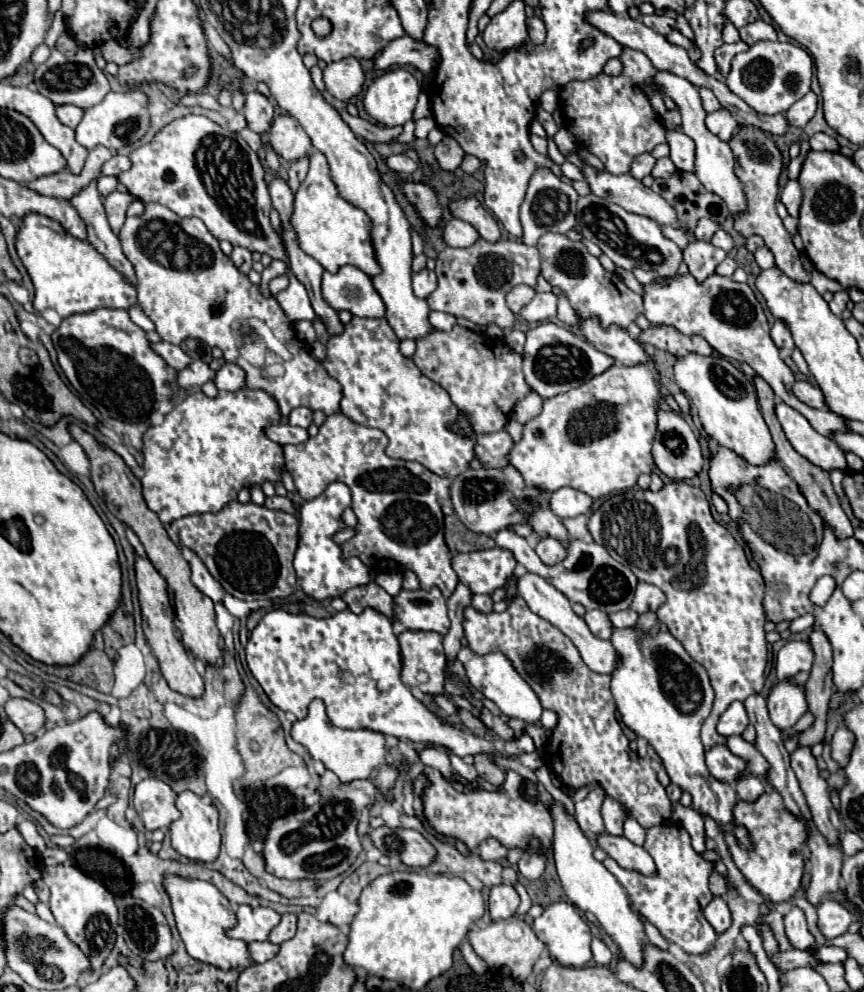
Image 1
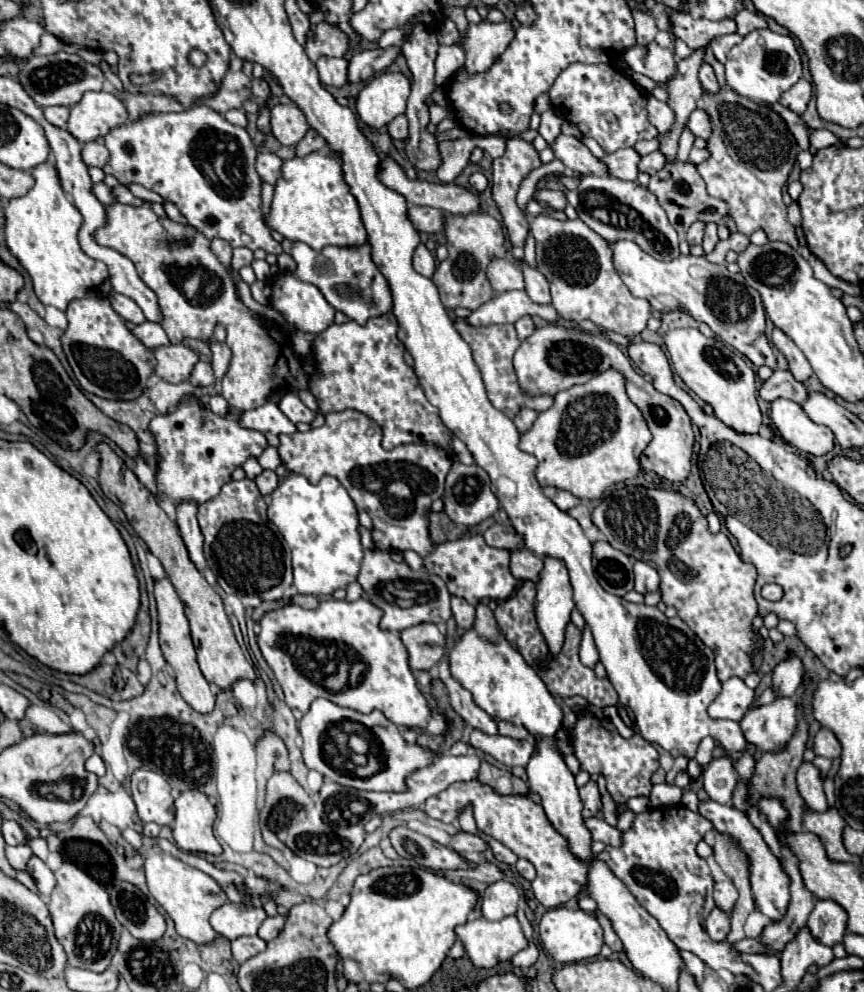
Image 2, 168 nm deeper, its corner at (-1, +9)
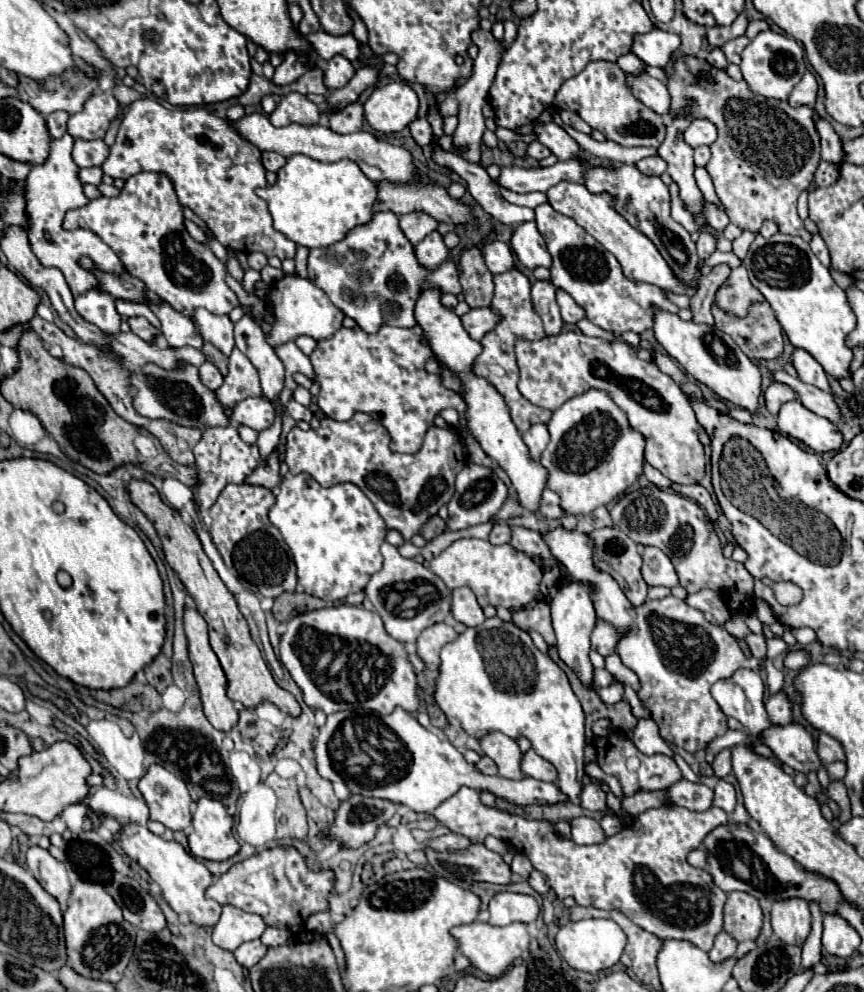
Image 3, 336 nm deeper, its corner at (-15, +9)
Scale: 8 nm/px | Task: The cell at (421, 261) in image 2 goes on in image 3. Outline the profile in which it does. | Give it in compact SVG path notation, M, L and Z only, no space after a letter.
M435 230L429 236L425 236L417 246L415 246L415 256L421 266L427 270L437 270L445 260L447 260L449 248L445 246L441 234Z

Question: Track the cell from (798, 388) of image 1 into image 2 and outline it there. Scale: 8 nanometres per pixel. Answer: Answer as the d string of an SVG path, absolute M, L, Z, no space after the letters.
M775 370L769 380L765 380L759 388L759 396L765 402L773 402L775 398L789 398L801 404L807 398L805 384L797 382L789 370Z

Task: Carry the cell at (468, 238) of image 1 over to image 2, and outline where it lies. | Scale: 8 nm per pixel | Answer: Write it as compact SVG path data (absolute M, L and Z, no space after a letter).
M409 206L407 216L417 232L443 232L445 228L445 212L435 210L435 208L425 208L425 206Z

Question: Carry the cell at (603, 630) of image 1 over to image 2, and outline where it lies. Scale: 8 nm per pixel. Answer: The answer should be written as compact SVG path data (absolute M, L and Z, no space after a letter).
M585 626L585 630L583 630L583 638L581 638L581 646L579 646L579 658L587 668L595 668L595 664L599 662L599 652L597 652L593 634L589 632L589 626Z

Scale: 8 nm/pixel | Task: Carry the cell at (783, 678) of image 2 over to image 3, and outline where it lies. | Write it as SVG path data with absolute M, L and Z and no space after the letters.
M779 690L777 694L769 696L765 708L767 708L767 714L769 714L771 722L775 722L775 724L787 724L787 722L791 722L793 702L785 694L785 690Z

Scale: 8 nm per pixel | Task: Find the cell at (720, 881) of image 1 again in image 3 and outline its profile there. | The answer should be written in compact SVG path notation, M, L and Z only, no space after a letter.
M731 892L727 896L723 928L733 938L737 938L739 942L757 938L761 922L763 922L763 912L759 908L757 898L753 898L747 892Z

